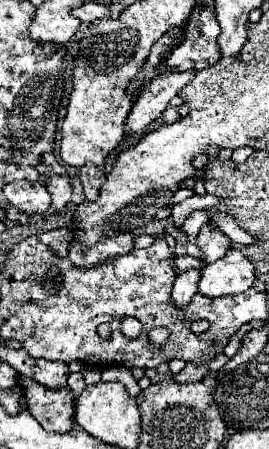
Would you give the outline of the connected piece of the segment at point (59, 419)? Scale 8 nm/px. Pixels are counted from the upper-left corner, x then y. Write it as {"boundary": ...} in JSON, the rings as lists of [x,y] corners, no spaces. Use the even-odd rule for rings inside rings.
{"boundary":[[[19,377],[19,385],[25,391],[25,403],[29,413],[39,421],[45,431],[67,433],[73,429],[75,419],[75,397],[69,385],[59,389],[43,387],[35,383],[31,377]]]}

